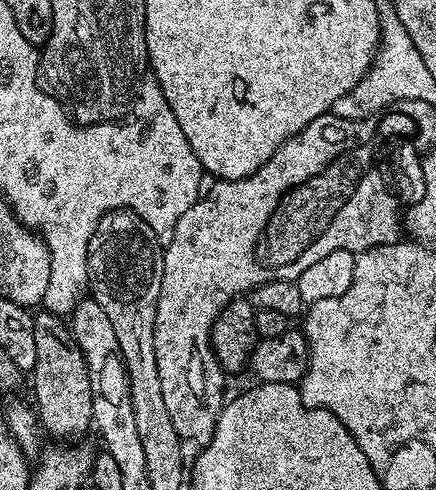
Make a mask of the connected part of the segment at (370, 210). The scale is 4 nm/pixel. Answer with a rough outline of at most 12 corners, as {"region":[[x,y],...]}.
{"region":[[313,118],[216,179],[163,250],[153,346],[169,419],[205,446],[232,300],[325,254],[400,243],[358,184],[371,125]]}

